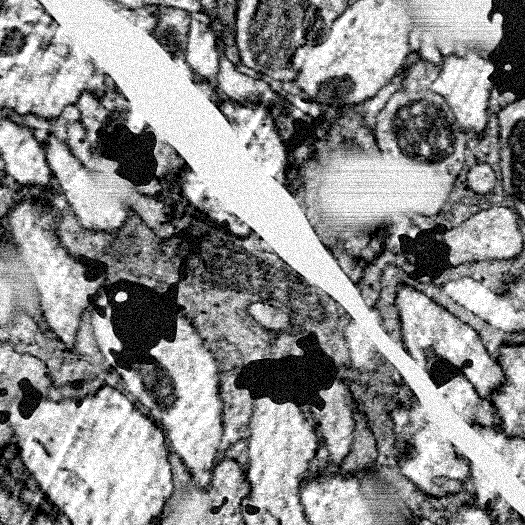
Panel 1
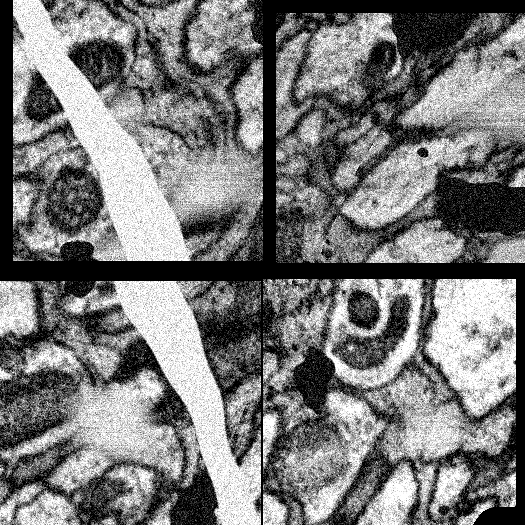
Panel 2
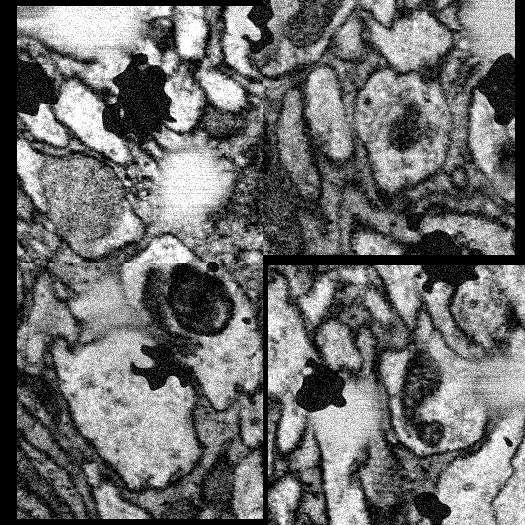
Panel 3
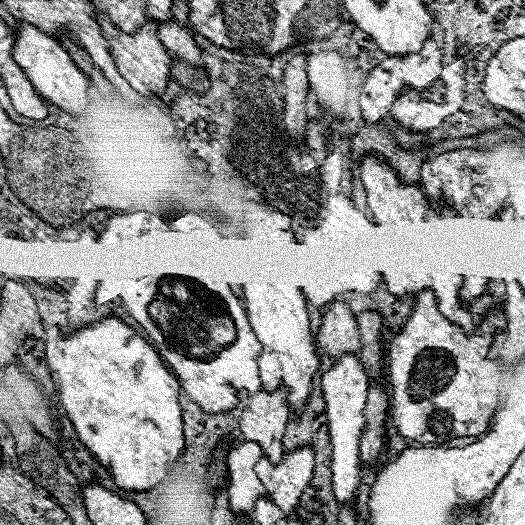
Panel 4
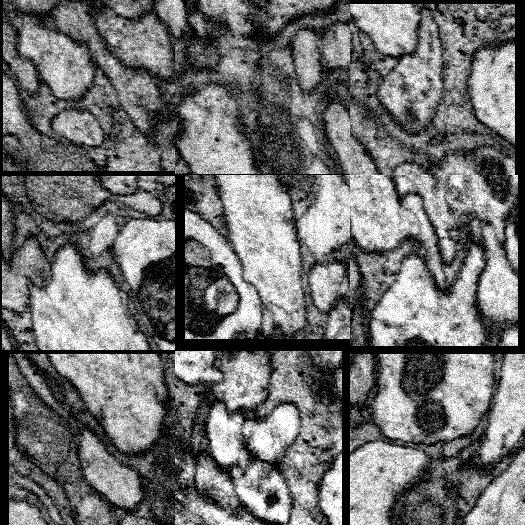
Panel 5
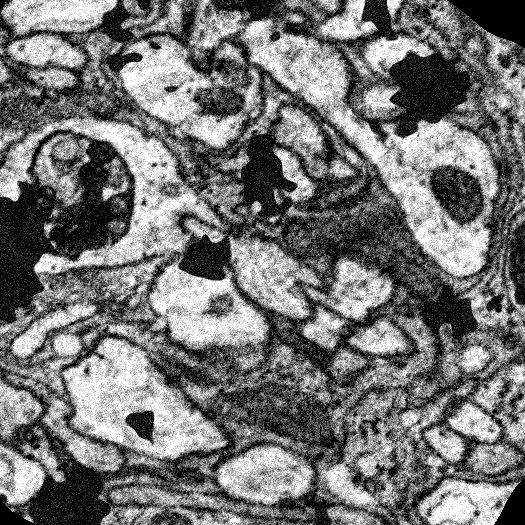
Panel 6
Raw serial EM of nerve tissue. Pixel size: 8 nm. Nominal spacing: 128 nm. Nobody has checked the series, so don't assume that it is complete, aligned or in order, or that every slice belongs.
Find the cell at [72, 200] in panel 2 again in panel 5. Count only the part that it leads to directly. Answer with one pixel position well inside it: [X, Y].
[411, 92]

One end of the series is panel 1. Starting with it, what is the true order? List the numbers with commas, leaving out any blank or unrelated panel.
1, 2, 3, 4, 5, 6

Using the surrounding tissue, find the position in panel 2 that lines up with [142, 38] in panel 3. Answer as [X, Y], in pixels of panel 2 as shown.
[96, 521]

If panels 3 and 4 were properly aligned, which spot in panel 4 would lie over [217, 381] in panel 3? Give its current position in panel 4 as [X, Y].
[211, 402]

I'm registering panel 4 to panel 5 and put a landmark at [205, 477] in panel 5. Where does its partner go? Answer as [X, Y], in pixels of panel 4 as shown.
[224, 485]

